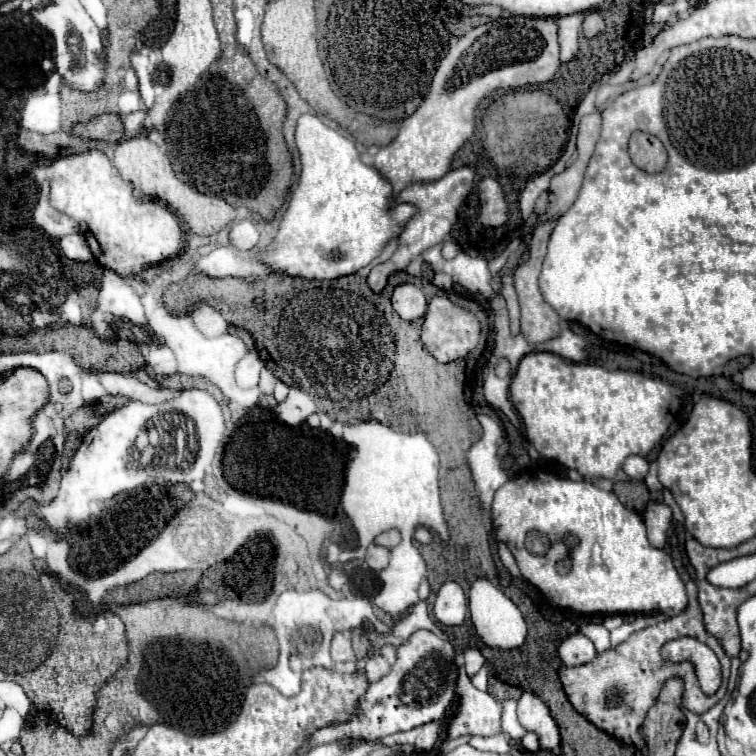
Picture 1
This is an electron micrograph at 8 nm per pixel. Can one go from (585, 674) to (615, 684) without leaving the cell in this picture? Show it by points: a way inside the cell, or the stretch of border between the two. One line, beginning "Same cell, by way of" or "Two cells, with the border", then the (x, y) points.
Same cell, by way of (599, 683)

